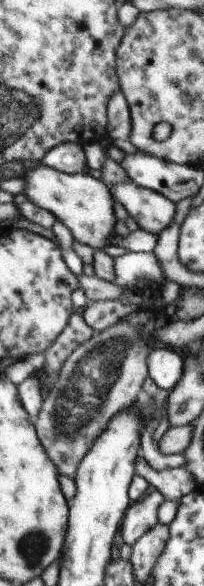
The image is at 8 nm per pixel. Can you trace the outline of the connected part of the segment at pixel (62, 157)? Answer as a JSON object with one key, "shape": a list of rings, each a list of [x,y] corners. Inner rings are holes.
{"shape":[[[66,142],[52,148],[44,158],[42,164],[56,170],[76,174],[82,172],[87,165],[86,152],[78,142]]]}

